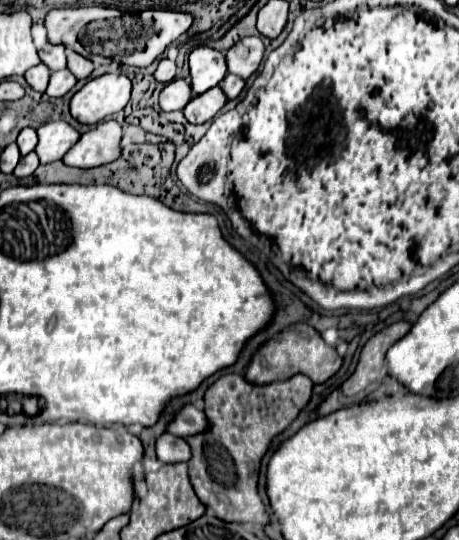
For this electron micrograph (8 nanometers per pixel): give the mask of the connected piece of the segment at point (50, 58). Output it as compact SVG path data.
M46 44L40 50L40 60L50 68L50 72L62 70L62 68L66 68L66 48L62 44L58 44L58 46Z

